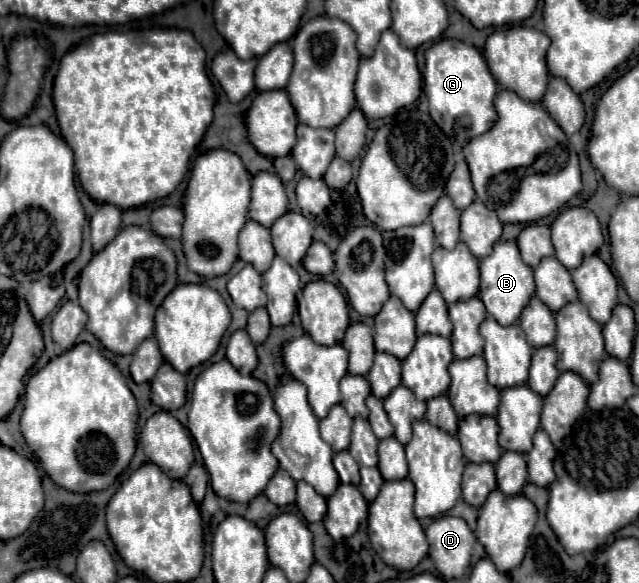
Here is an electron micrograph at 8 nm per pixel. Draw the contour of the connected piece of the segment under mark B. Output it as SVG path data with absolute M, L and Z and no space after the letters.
M496 242L490 256L480 260L482 284L478 290L478 298L484 302L488 314L498 320L498 324L514 324L526 306L526 300L534 294L534 278L532 268L522 264L516 242Z

